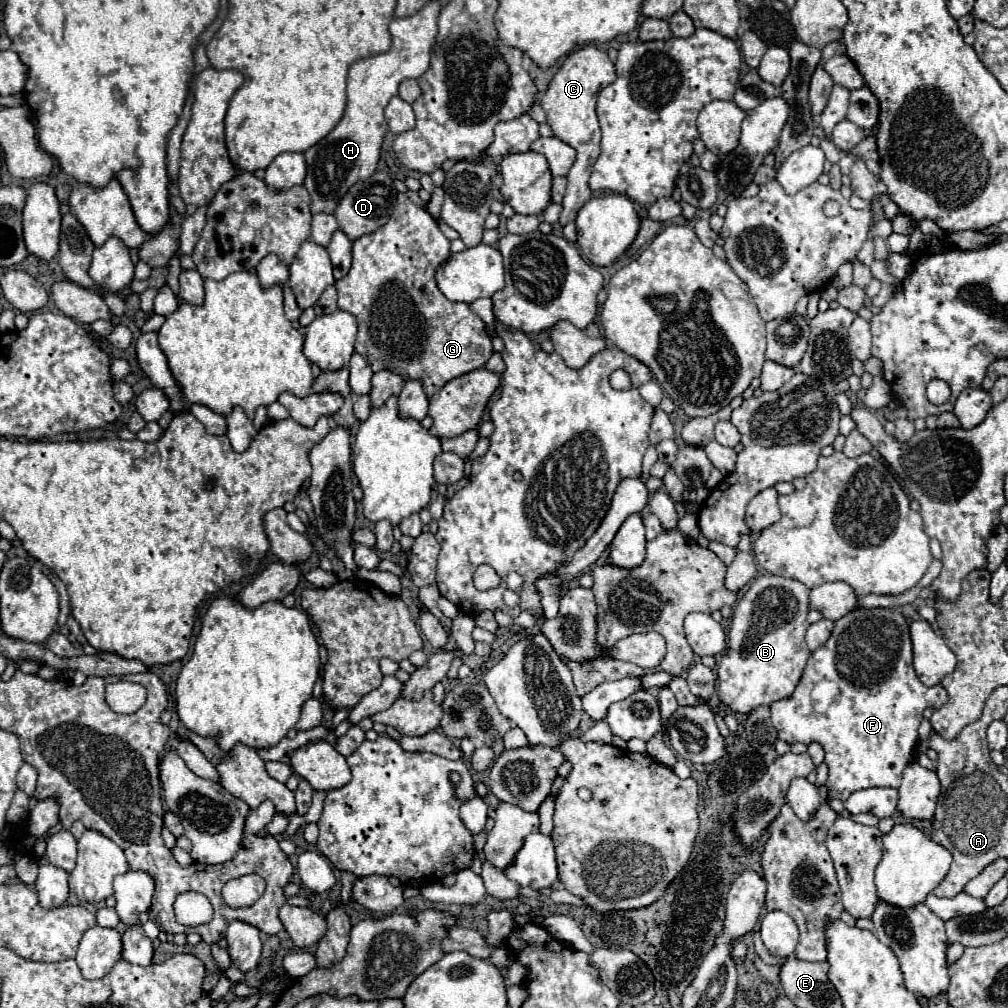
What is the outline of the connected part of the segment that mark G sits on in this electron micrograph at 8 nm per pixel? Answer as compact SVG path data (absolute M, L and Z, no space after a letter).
M399 193L387 225L353 241L353 265L343 279L335 281L339 291L339 309L355 315L359 323L355 351L371 361L373 371L389 369L399 373L403 379L421 379L429 397L435 395L447 381L485 367L493 353L485 323L481 323L467 303L451 303L435 285L435 269L451 255L449 247L451 241L439 231L437 221L429 215L429 211Z

